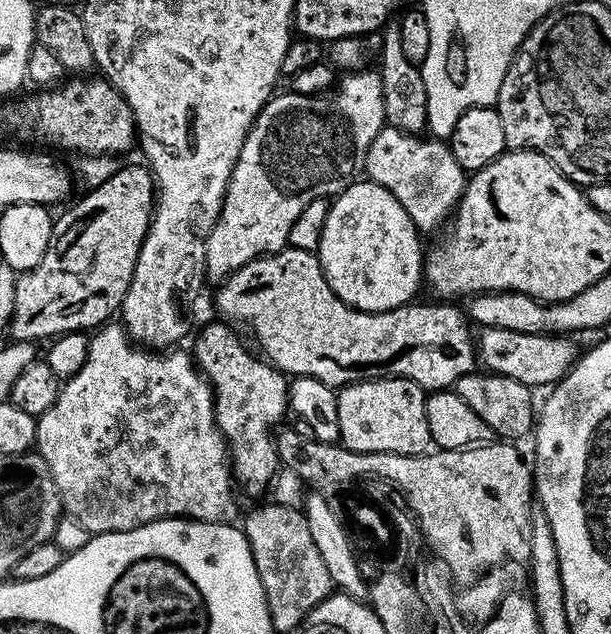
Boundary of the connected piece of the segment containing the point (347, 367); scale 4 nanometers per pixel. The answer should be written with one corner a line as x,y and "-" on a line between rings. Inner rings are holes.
286,247
277,253
266,253
229,274
216,289
217,309
222,313
218,314
226,322
246,325
257,340
260,356
293,377
319,379
319,383
334,387
378,377
406,377
426,391
445,391
456,386
463,375
474,372
479,361
475,333
469,330
471,322
464,308
456,309
453,303
410,303
382,313
353,309
335,295
325,278
321,258
314,251

